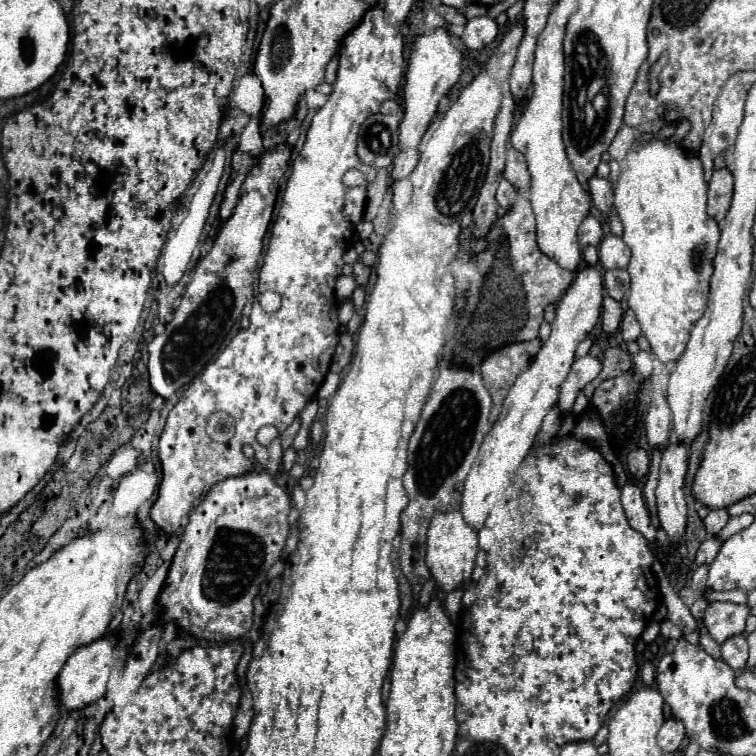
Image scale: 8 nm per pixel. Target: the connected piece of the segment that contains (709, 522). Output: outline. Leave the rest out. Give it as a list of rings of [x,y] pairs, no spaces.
[[[726,508],[710,510],[710,514],[704,518],[704,526],[706,526],[706,530],[708,530],[710,534],[718,534],[718,532],[726,526],[728,518],[730,518],[730,514],[728,514]]]

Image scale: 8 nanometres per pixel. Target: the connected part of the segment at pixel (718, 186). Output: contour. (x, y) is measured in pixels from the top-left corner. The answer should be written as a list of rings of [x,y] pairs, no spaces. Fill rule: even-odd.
[[[714,170],[712,180],[708,184],[708,216],[716,222],[724,220],[732,202],[734,180],[730,170]]]

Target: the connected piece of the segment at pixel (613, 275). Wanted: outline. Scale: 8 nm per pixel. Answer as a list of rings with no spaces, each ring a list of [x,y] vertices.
[[[608,270],[604,274],[604,288],[610,298],[620,302],[630,290],[630,274],[626,270]]]

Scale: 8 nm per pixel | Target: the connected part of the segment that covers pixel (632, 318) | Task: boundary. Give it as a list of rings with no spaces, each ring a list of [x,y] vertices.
[[[626,310],[624,312],[624,318],[622,318],[622,336],[624,340],[636,340],[640,336],[640,324],[636,320],[636,314],[632,310]]]

